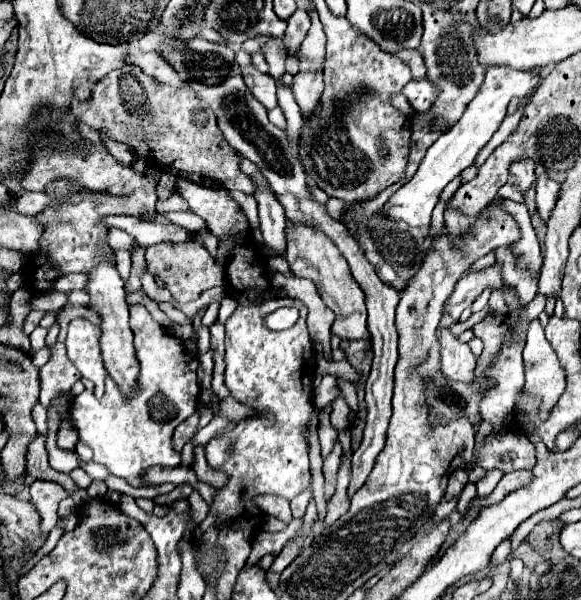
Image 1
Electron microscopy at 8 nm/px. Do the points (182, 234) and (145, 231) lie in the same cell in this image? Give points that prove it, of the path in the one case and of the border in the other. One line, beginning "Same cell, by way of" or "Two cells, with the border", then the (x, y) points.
Same cell, by way of (164, 234)

